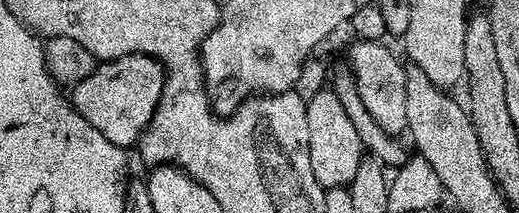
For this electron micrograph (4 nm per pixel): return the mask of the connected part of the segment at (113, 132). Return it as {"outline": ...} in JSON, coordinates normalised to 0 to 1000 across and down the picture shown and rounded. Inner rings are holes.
{"outline":[[[247,258],[197,291],[164,380],[143,404],[141,502],[177,596],[191,606],[214,681],[262,695],[303,521],[314,404],[314,319],[289,258]]]}

